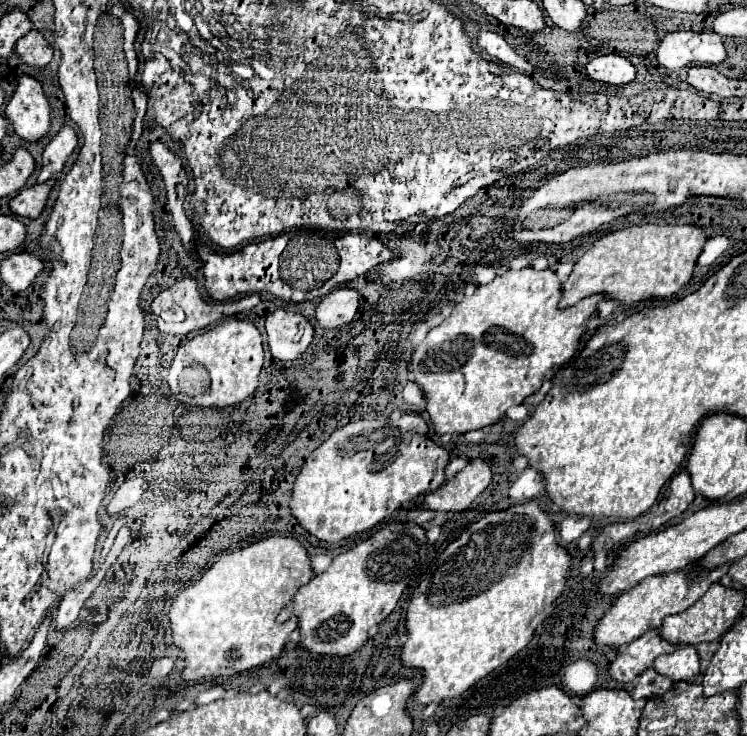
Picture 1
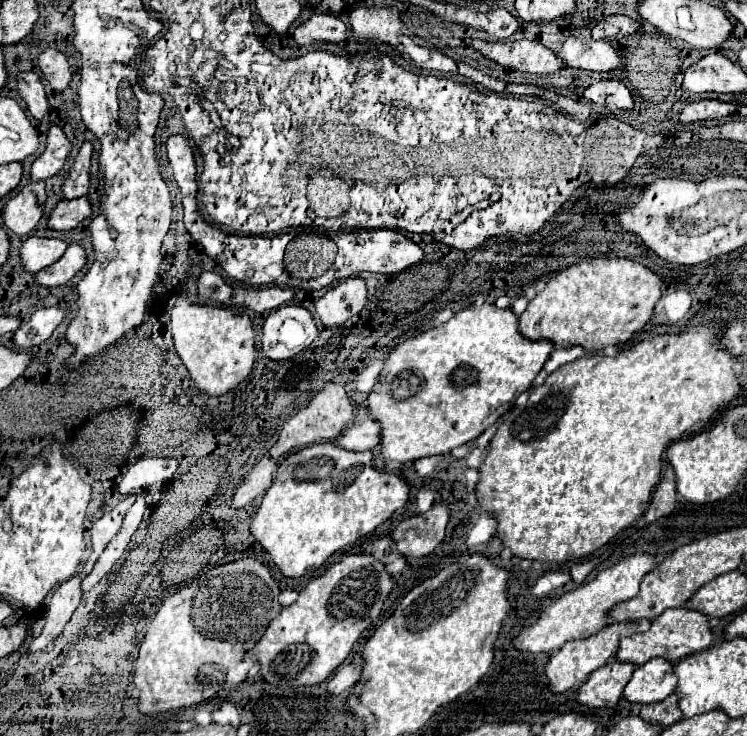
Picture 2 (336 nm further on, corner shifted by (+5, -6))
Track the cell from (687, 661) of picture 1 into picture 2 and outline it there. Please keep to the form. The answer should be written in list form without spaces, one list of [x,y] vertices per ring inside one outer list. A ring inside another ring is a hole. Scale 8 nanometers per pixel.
[[[653,658],[643,666],[635,668],[633,678],[625,686],[625,698],[629,702],[653,704],[665,700],[677,688],[677,676],[673,664],[665,658]]]

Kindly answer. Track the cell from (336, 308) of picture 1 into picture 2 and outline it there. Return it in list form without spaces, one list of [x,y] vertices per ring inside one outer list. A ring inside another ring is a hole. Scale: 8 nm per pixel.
[[[347,278],[333,284],[323,298],[317,300],[315,310],[325,326],[341,326],[361,312],[367,302],[367,288],[361,278]]]

